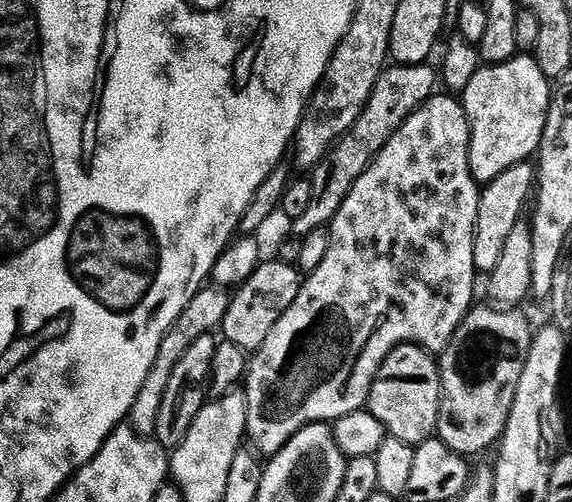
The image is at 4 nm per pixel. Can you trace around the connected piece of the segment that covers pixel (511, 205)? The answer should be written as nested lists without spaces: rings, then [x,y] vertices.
[[[527,161],[506,168],[502,176],[498,176],[481,189],[476,235],[474,236],[474,264],[477,271],[490,272],[498,265],[498,260],[502,256],[502,247],[506,244],[506,239],[510,237],[514,224],[522,221],[523,214],[520,213],[523,212],[527,202],[529,205],[530,195],[537,182],[537,167],[531,161]]]

